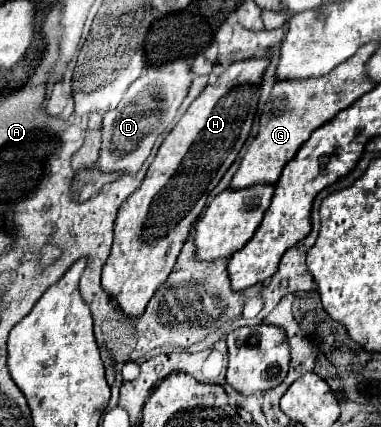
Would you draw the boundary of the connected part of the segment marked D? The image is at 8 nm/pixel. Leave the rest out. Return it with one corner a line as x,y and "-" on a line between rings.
176,57
168,59
162,65
148,67
126,91
122,101
114,111
104,115
104,129
102,129
102,149
98,167
102,171
124,171
136,173
146,157
150,155
158,135
174,121
174,115
182,101
186,99
190,85
192,85
192,59
194,57

